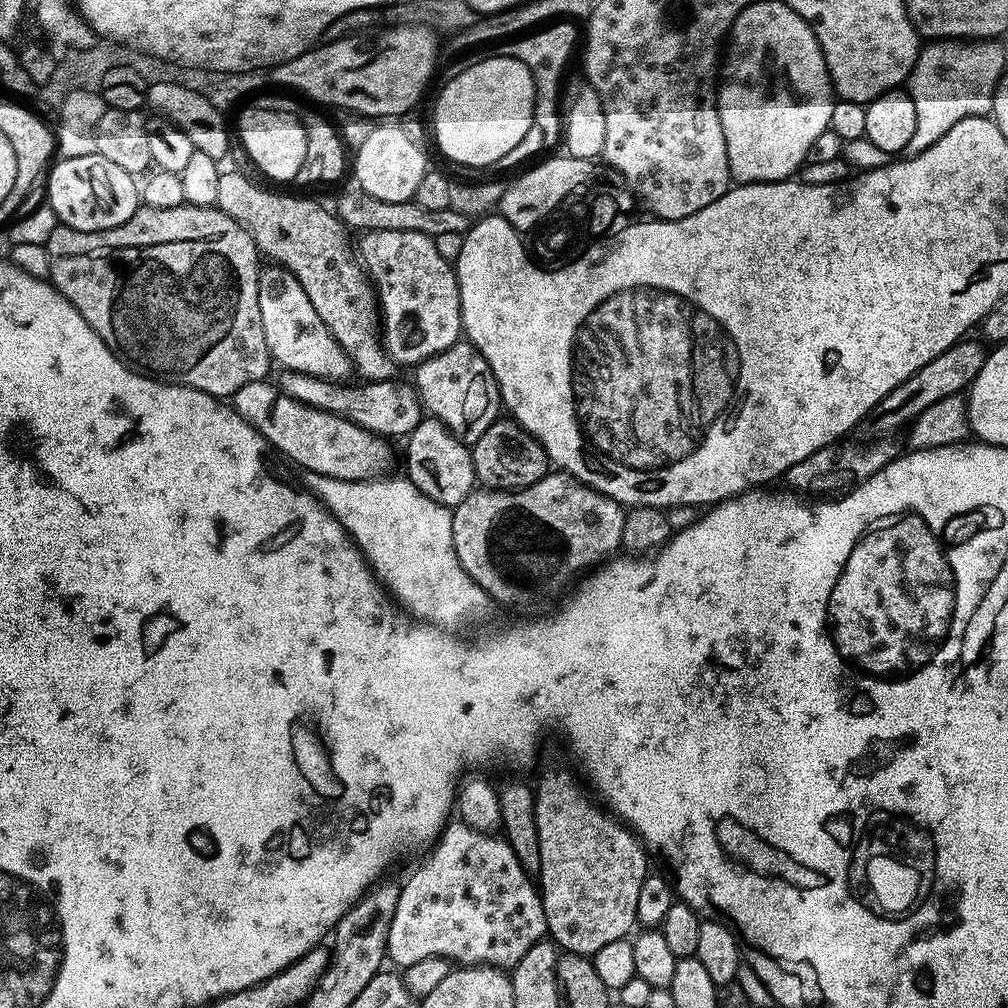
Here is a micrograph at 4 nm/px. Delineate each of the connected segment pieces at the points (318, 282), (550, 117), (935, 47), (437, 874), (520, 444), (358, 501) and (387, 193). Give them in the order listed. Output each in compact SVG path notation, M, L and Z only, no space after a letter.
M228 170L221 171L218 178L218 202L215 207L219 208L221 212L225 212L230 218L234 218L234 222L238 222L240 227L245 228L254 238L257 249L261 257L270 258L269 261L273 265L279 265L281 268L286 268L291 271L298 278L298 282L302 282L302 290L306 290L306 294L310 298L310 302L314 302L314 310L318 310L318 318L322 318L322 322L326 322L326 326L330 330L330 334L334 334L334 338L340 343L342 348L346 350L346 354L352 360L352 366L355 375L364 382L371 382L373 380L391 380L393 379L394 361L388 355L383 343L381 333L378 331L378 297L376 295L375 287L371 280L368 279L363 267L358 263L357 253L354 251L354 244L348 241L350 235L349 229L341 223L341 220L336 215L335 211L323 208L320 204L315 204L312 200L307 200L304 196L283 196L280 192L271 192L268 188L259 188L254 181L248 176L243 176L240 172L228 172Z
M552 22L531 34L521 35L511 42L500 42L495 45L494 52L498 56L509 56L518 62L525 64L530 70L530 74L536 83L536 105L532 115L532 123L542 130L542 138L552 136L552 132L562 132L562 83L560 79L564 76L564 67L568 64L568 59L572 56L572 51L577 51L578 36L576 40L576 28L572 22Z
M937 39L921 47L910 77L910 84L916 87L918 126L914 126L914 138L908 143L909 153L934 146L934 142L962 118L991 113L996 81L1006 72L1004 52L996 44L995 39Z
M456 818L444 825L443 832L436 837L431 845L428 857L413 870L408 876L408 881L400 884L400 897L398 898L398 906L394 910L394 922L390 922L390 934L388 935L388 954L387 959L392 960L396 964L400 964L401 969L413 966L416 962L426 959L428 956L440 956L449 962L455 962L460 966L470 964L490 964L494 968L511 969L522 958L522 954L526 954L526 950L530 950L530 946L534 946L539 940L545 939L548 931L548 923L544 917L544 904L540 900L540 894L537 885L534 883L533 877L520 865L518 858L514 854L514 850L504 839L503 835L493 834L490 832L479 832L474 830L463 820Z
M511 418L496 419L490 430L486 430L486 434L471 445L471 450L477 481L488 490L525 488L547 476L550 471L550 461L542 445Z
M312 474L307 477L307 487L344 527L367 560L373 577L380 581L389 597L409 617L445 630L460 630L456 628L466 627L471 620L486 619L494 604L482 586L473 582L458 562L458 554L454 550L452 509L434 502L434 498L426 498L418 486L411 484L403 475L396 475L388 474L370 480L339 480Z
M380 122L372 129L366 142L354 150L350 164L351 175L356 175L355 187L366 195L384 202L408 202L415 197L418 185L430 170L421 145L411 141L406 127L396 122Z

